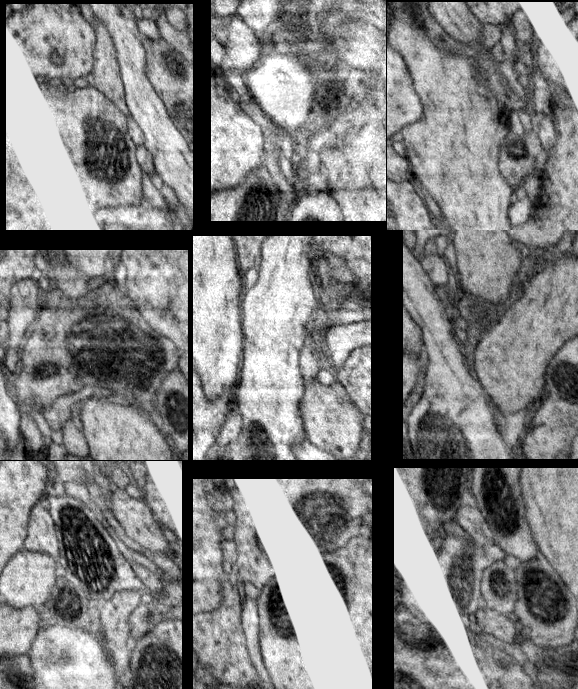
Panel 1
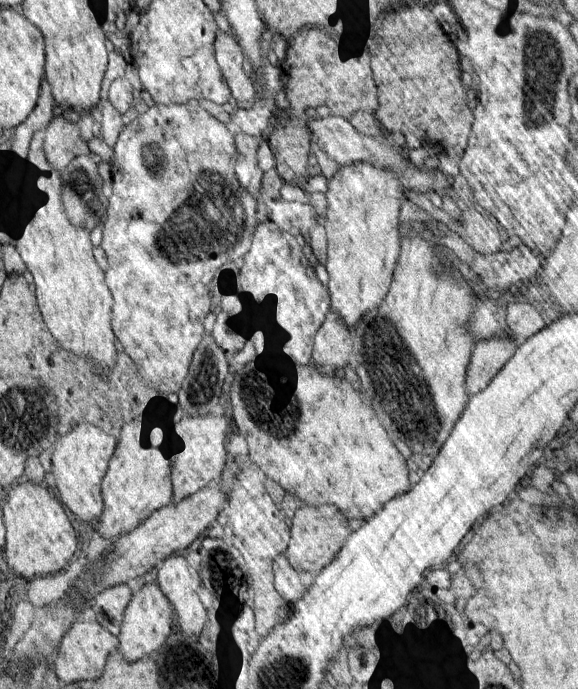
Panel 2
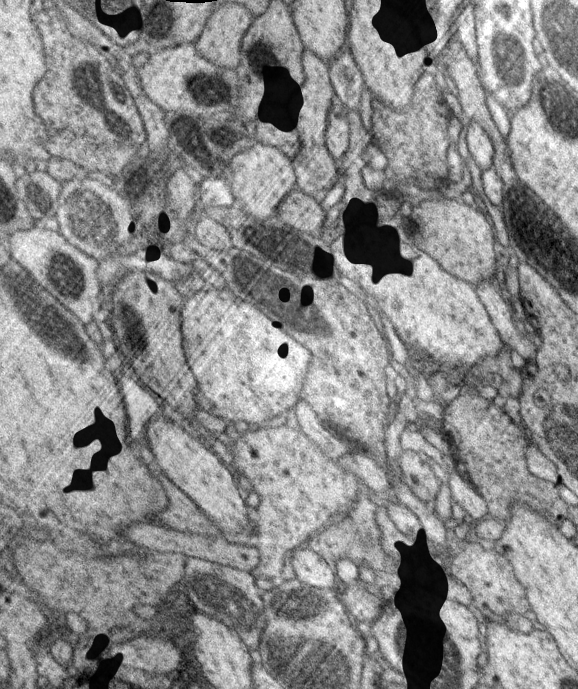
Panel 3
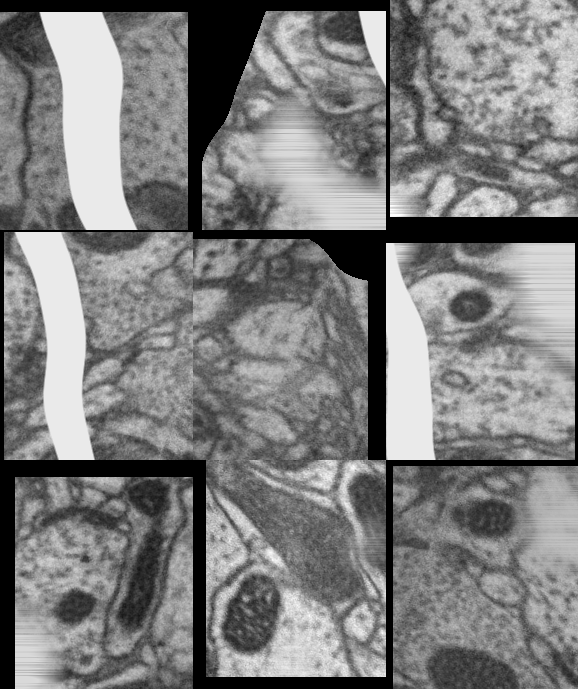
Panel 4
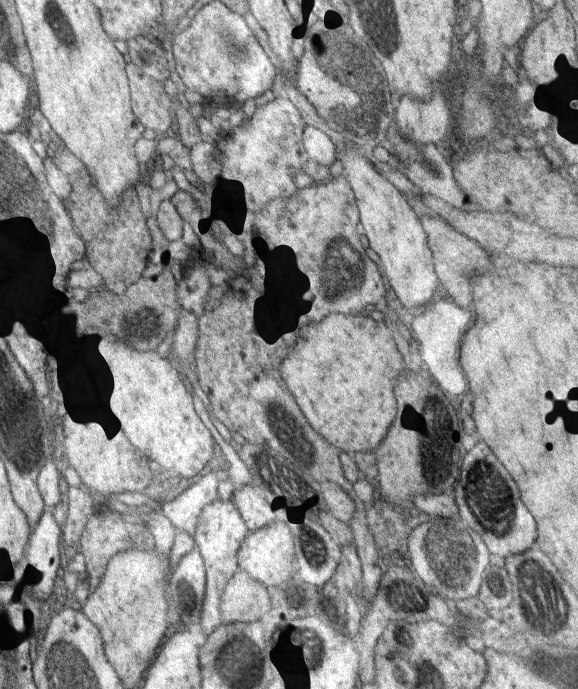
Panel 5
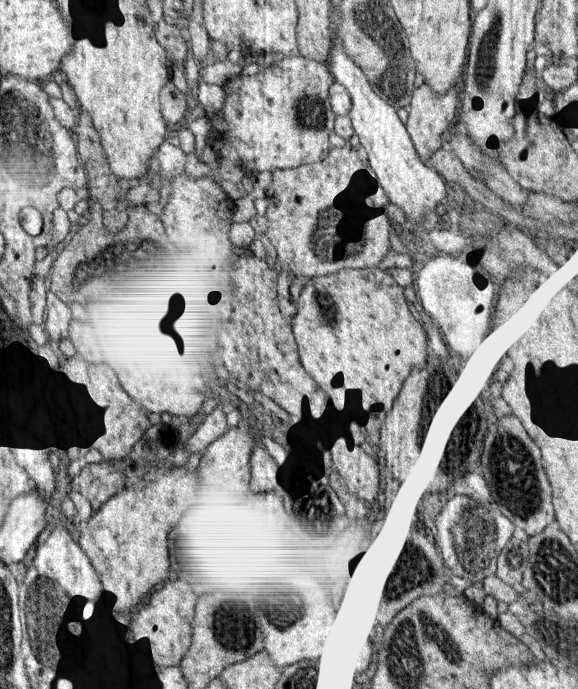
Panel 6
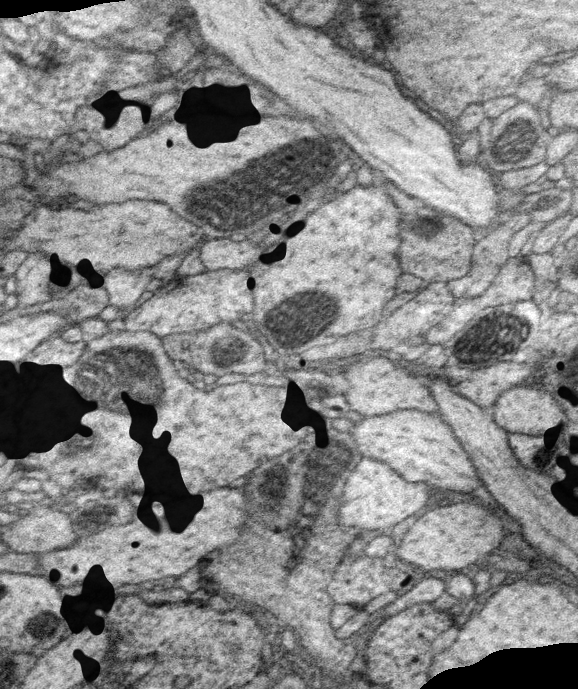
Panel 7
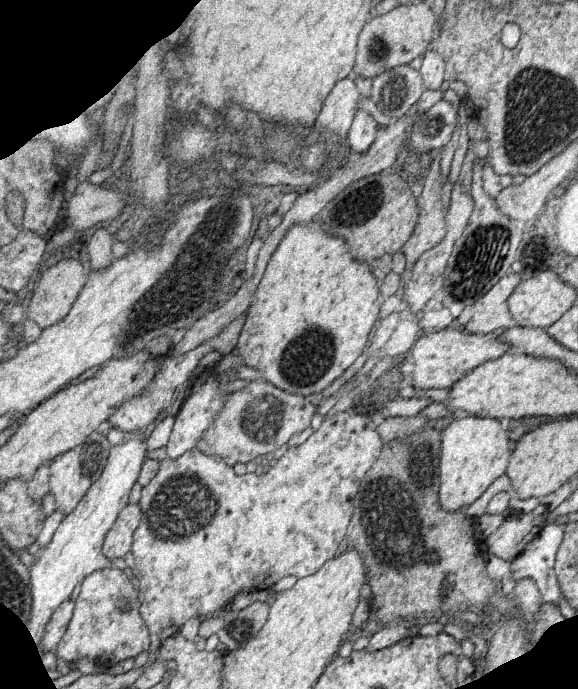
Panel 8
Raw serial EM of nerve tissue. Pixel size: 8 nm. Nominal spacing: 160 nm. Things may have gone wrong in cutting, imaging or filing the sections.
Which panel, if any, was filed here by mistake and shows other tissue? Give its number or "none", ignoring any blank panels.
4

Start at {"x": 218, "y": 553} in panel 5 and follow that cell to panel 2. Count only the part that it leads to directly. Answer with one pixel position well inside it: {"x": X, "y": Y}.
{"x": 199, "y": 445}

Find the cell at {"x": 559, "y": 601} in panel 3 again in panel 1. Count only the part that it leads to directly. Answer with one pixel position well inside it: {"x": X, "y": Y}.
{"x": 454, "y": 150}

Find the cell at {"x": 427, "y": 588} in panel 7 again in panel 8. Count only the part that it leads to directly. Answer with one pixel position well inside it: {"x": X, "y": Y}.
{"x": 537, "y": 560}

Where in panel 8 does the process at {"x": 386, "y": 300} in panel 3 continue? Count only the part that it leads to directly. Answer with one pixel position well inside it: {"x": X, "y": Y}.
{"x": 475, "y": 451}

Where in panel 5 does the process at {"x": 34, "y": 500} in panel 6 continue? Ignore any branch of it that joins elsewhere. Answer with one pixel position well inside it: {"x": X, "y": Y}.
{"x": 43, "y": 560}

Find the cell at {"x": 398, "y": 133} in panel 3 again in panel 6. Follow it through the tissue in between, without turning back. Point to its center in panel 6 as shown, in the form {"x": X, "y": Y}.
{"x": 97, "y": 482}

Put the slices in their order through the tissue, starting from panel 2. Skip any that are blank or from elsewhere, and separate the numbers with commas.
2, 7, 8, 1, 6, 5, 3

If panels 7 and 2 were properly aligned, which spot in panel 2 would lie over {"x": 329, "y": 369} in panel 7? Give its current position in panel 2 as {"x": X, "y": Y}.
{"x": 217, "y": 421}

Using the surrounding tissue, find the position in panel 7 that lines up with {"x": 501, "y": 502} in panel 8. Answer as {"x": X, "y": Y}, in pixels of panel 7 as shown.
{"x": 374, "y": 544}

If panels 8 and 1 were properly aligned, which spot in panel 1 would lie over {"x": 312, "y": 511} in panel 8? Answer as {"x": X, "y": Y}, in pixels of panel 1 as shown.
{"x": 173, "y": 292}

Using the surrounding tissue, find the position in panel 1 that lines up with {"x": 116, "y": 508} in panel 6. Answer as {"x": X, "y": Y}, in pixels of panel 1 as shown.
{"x": 503, "y": 340}

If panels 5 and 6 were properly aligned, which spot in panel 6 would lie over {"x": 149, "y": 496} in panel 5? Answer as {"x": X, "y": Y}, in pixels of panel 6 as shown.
{"x": 149, "y": 444}

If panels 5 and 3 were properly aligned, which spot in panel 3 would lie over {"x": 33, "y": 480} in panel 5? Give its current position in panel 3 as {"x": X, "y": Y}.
{"x": 514, "y": 183}

